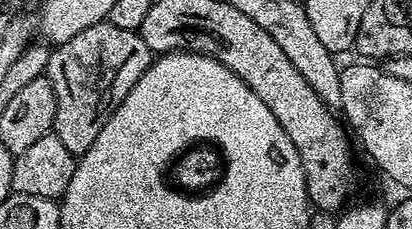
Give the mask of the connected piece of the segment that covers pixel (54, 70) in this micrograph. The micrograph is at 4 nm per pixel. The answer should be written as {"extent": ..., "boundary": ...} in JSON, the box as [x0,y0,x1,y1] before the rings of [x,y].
{"extent":[48,22,154,158],"boundary":[[[110,22],[95,24],[74,34],[70,42],[55,45],[48,53],[50,86],[54,86],[56,109],[52,132],[77,158],[94,146],[102,126],[112,117],[112,111],[134,90],[134,82],[146,74],[154,53],[148,49],[139,31],[122,30]]]}

